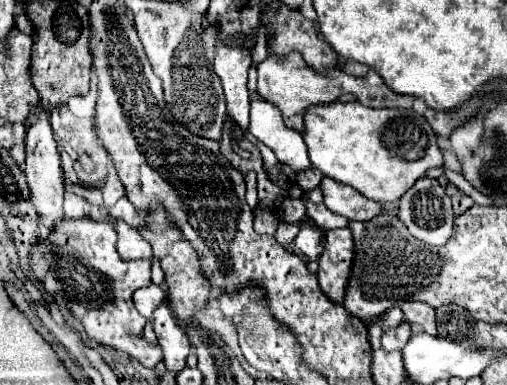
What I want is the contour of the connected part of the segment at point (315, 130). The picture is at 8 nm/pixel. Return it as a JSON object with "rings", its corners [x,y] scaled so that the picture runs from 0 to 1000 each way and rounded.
{"rings":[[[657,265],[645,275],[617,275],[609,281],[609,296],[602,296],[598,364],[609,384],[609,410],[617,416],[617,436],[633,442],[637,457],[696,483],[716,509],[751,530],[787,519],[826,462],[838,457],[846,436],[874,431],[874,400],[866,390],[854,332],[819,286],[791,286],[791,281],[740,286],[716,275],[712,265],[684,265],[684,270]]]}

